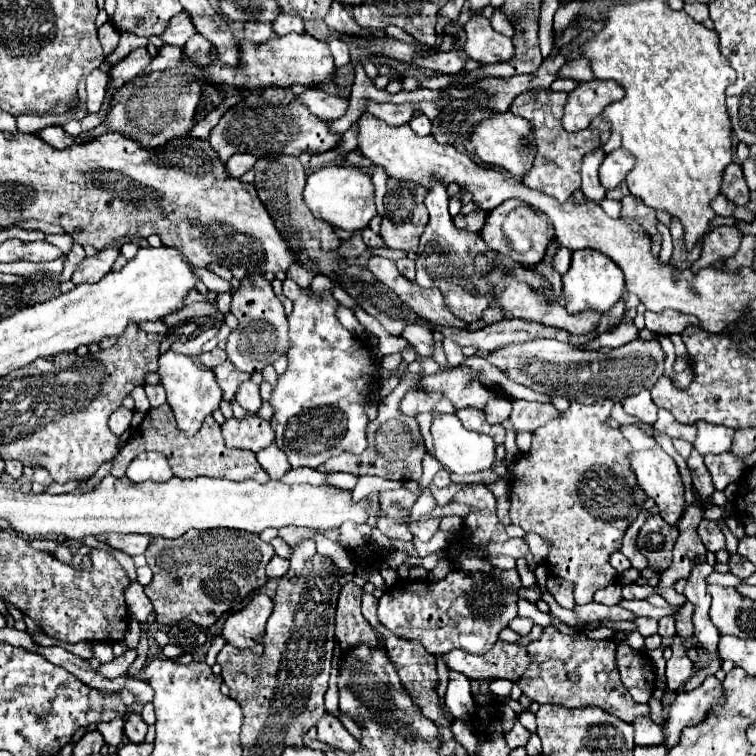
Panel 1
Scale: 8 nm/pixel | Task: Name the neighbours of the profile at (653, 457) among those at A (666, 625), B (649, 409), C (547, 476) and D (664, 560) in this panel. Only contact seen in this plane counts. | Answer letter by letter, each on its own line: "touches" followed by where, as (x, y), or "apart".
A: apart
B: apart
C: touches (635, 475)
D: touches (665, 521)

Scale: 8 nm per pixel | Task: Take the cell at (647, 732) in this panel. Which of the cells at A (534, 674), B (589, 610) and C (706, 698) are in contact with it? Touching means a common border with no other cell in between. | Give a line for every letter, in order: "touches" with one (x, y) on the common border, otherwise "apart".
A: touches (640, 716)
B: apart
C: touches (662, 733)

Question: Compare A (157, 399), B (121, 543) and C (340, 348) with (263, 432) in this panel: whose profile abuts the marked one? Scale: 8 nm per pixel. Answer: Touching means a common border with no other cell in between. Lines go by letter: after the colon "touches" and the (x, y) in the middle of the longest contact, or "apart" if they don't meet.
A: apart
B: apart
C: touches (273, 430)

